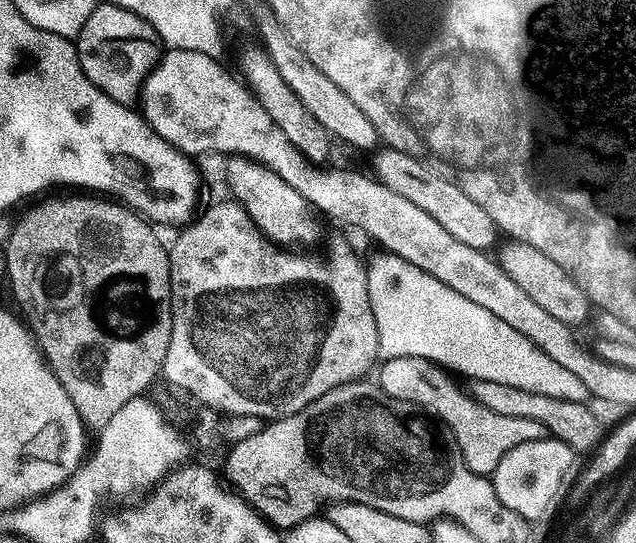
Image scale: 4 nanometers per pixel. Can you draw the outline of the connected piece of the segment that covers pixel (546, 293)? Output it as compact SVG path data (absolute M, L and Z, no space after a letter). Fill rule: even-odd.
M510 242L507 245L502 256L500 255L502 268L512 278L512 282L516 282L516 286L520 286L520 290L524 290L528 298L532 298L532 302L548 310L552 318L560 318L560 322L571 326L582 324L589 318L591 297L587 296L586 289L578 285L578 281L570 277L569 272L562 269L562 265L552 262L552 258L548 258L548 254L544 254L539 248L521 242Z

